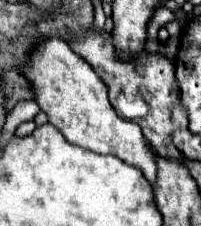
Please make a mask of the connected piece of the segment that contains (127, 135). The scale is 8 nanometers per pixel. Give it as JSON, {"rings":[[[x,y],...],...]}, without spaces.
{"rings":[[[48,39],[48,43],[32,55],[32,67],[28,67],[24,75],[32,83],[36,103],[40,103],[40,109],[48,115],[48,121],[58,127],[70,143],[100,155],[114,155],[124,163],[138,167],[150,185],[156,185],[156,153],[148,145],[140,125],[116,115],[108,99],[108,87],[94,73],[94,69],[70,49],[68,43],[62,39]]]}

